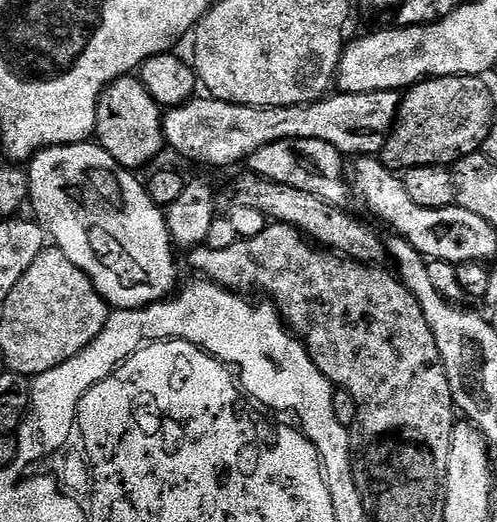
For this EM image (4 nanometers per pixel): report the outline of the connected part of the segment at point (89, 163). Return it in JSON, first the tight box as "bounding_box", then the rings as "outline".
{"bounding_box":[27,143,177,309],"outline":[[[82,143],[80,145],[53,145],[49,149],[42,149],[34,155],[27,165],[27,176],[29,179],[28,204],[33,205],[32,216],[36,218],[42,229],[45,230],[48,240],[56,249],[71,261],[79,271],[88,278],[93,290],[101,296],[106,305],[113,309],[142,309],[145,305],[153,305],[156,301],[164,301],[166,297],[174,292],[173,284],[177,281],[177,265],[173,262],[175,254],[172,242],[168,237],[168,229],[165,226],[165,214],[162,206],[156,205],[151,199],[148,188],[143,184],[136,172],[124,169],[103,147],[96,143]]]}

